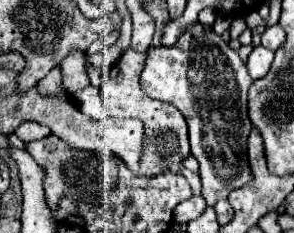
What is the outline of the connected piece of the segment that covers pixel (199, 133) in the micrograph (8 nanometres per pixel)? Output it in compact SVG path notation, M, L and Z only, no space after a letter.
M200 23L190 25L172 47L150 47L146 53L148 53L148 59L140 77L140 85L148 97L172 103L186 117L186 123L190 129L192 155L200 163L202 197L210 207L214 207L216 201L226 199L232 191L248 185L254 179L252 169L248 165L248 153L246 153L248 135L252 129L252 123L248 119L246 95L248 95L248 87L252 85L252 77L248 75L240 55L234 49L230 49L228 43L218 33L214 33L212 27L204 27Z

